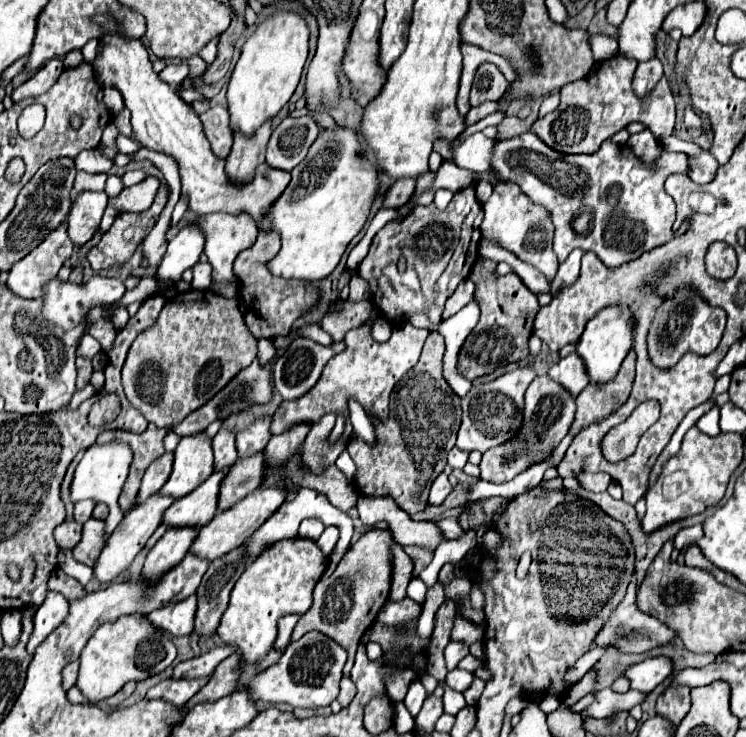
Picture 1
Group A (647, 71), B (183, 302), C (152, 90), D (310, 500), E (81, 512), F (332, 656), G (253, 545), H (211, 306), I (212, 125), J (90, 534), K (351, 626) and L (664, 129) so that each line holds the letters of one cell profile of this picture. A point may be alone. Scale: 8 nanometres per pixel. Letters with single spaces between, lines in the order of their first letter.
A
B H
C
D G
E
F
I
J
K
L

